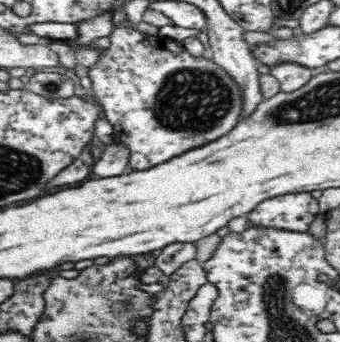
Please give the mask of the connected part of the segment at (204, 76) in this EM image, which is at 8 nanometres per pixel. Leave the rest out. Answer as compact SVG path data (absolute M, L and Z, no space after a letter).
M122 24L113 27L108 37L111 46L89 67L88 76L92 81L92 95L102 103L106 118L114 127L113 143L129 149L131 169L145 171L185 151L203 147L227 135L239 123L242 107L239 86L209 55L193 57L180 42L144 34Z

